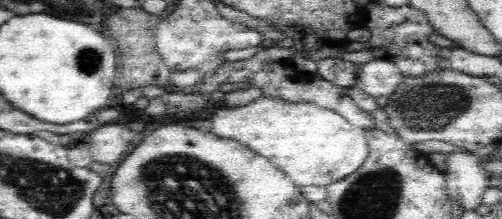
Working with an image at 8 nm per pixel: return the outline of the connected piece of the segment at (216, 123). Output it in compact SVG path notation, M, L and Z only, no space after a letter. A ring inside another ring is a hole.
M262 96L243 106L221 107L211 116L210 132L255 150L259 156L283 168L299 189L327 186L343 180L365 162L368 148L365 129L353 126L334 110L319 108L314 102L285 102Z

